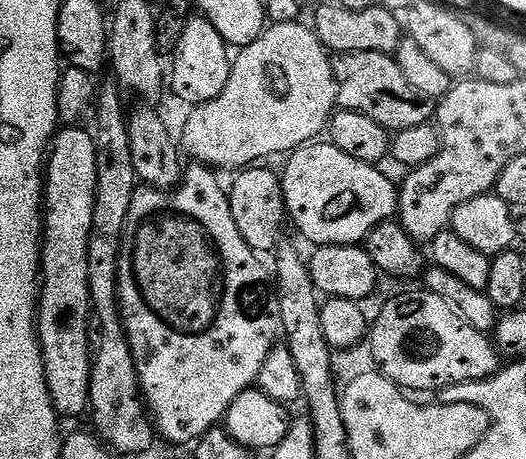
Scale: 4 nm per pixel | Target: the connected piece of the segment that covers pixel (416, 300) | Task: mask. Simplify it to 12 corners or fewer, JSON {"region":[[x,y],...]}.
{"region":[[426,289],[385,309],[376,355],[408,393],[491,379],[502,356]]}

